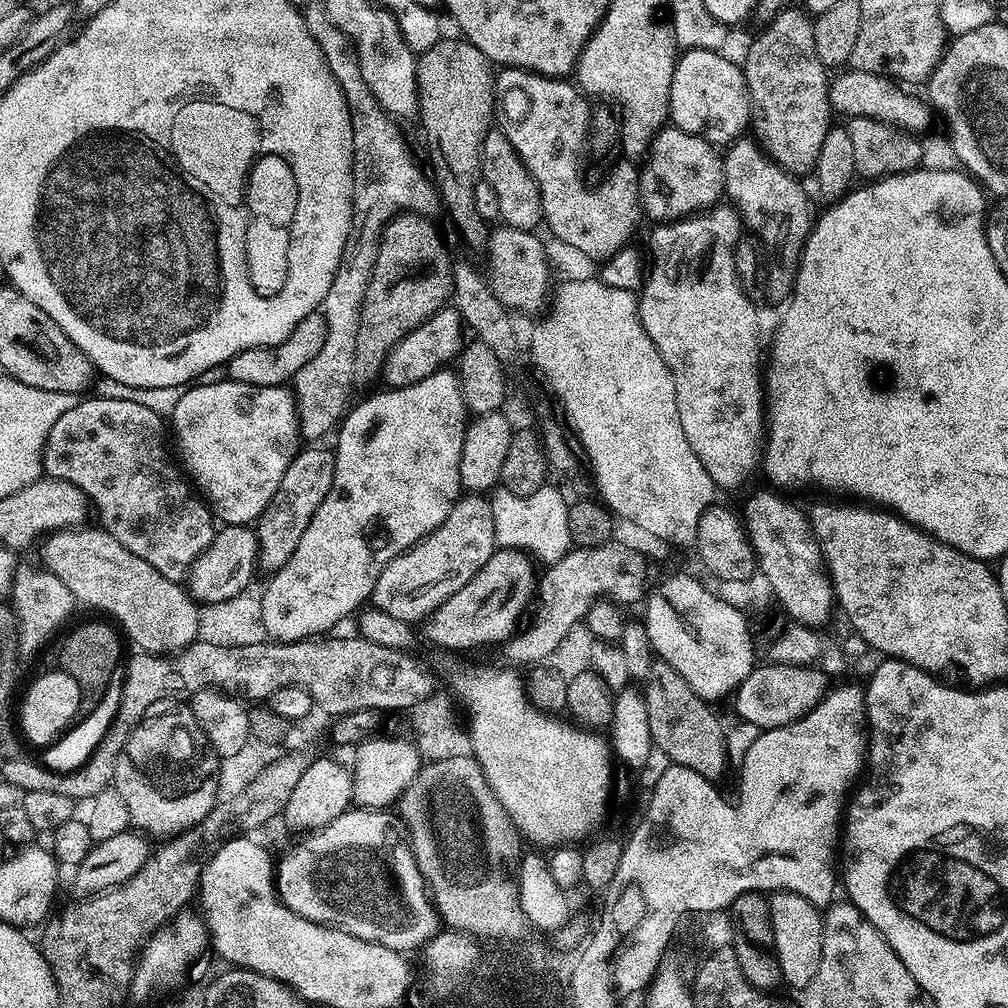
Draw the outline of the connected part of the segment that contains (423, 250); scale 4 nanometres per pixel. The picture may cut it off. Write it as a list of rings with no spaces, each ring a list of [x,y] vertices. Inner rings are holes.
[[[402,212],[384,227],[380,235],[380,249],[374,262],[366,294],[362,298],[362,310],[358,318],[358,342],[354,346],[354,370],[359,379],[372,380],[381,375],[387,354],[400,339],[405,338],[418,326],[449,303],[452,295],[453,257],[448,257],[448,248],[440,232],[431,224],[427,215],[418,212]]]

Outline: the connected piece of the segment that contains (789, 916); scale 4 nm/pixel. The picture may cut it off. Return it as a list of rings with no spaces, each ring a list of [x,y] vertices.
[[[774,892],[767,897],[770,926],[772,927],[772,948],[776,961],[784,975],[783,983],[796,990],[803,990],[818,974],[822,962],[822,938],[824,917],[806,898],[793,892]]]

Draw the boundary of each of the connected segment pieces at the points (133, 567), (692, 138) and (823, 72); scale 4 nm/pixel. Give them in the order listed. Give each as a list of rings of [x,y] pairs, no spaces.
[[[99,526],[88,527],[48,533],[39,545],[39,563],[74,594],[77,605],[89,604],[100,612],[109,612],[139,651],[172,656],[187,650],[199,639],[197,601],[177,581],[158,574],[150,562],[138,558],[138,554],[130,554],[118,538]]]
[[[675,126],[661,128],[639,169],[640,206],[643,215],[652,222],[683,220],[713,207],[719,201],[716,199],[725,195],[724,157],[717,145]]]
[[[789,6],[781,8],[775,16],[767,21],[764,33],[748,48],[742,59],[744,77],[748,93],[752,99],[754,113],[750,124],[761,145],[770,153],[777,164],[787,172],[801,174],[811,173],[818,162],[818,150],[822,150],[822,138],[826,138],[829,128],[834,124],[834,113],[828,104],[829,69],[824,67],[818,50],[814,50],[813,17],[803,7]]]

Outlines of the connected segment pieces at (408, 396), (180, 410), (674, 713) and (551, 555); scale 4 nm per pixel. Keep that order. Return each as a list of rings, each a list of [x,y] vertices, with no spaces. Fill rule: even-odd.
[[[443,366],[408,388],[388,388],[366,397],[357,408],[349,407],[335,433],[336,461],[330,494],[314,510],[314,518],[310,518],[294,554],[266,580],[262,619],[273,641],[320,638],[348,615],[359,613],[371,601],[374,586],[390,561],[442,526],[446,514],[454,510],[462,495],[462,442],[470,413],[464,405],[459,375],[450,369]]]
[[[230,379],[222,383],[197,383],[189,387],[171,414],[170,428],[175,443],[176,440],[178,442],[182,456],[180,460],[185,464],[183,467],[189,479],[205,496],[215,519],[222,520],[220,522],[226,526],[246,526],[259,519],[279,490],[282,475],[289,468],[301,441],[300,426],[296,422],[295,397],[287,387],[250,387]]]
[[[659,658],[653,659],[650,678],[643,685],[642,695],[655,751],[669,756],[667,759],[673,764],[694,770],[694,774],[702,774],[713,782],[719,781],[719,776],[724,772],[724,763],[729,763],[730,757],[726,728],[712,713],[713,705],[694,694],[694,690],[690,690],[690,682],[686,682],[686,678],[682,678],[674,666]]]
[[[502,486],[490,496],[494,514],[494,534],[500,548],[512,548],[515,552],[527,554],[533,561],[547,566],[558,562],[573,547],[570,538],[569,501],[556,488],[545,486],[534,490],[534,494],[519,496],[510,494]]]

